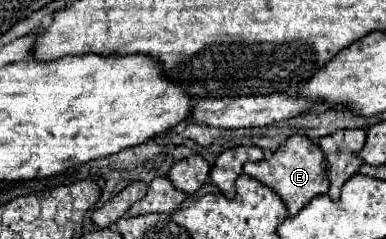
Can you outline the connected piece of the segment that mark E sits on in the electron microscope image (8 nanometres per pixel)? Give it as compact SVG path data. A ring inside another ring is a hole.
M290 136L274 154L270 160L260 160L260 162L246 162L244 174L260 180L262 184L270 186L274 192L278 192L288 208L288 214L294 216L298 214L306 202L310 202L318 194L328 192L328 174L326 174L326 158L324 152L306 136Z

